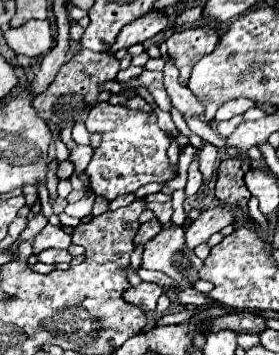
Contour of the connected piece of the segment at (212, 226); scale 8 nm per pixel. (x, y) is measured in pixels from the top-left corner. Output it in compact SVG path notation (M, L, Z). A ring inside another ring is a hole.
M210 208L204 210L198 220L194 220L186 230L186 242L190 248L196 248L202 242L208 242L212 234L224 230L234 222L234 212L228 208Z

